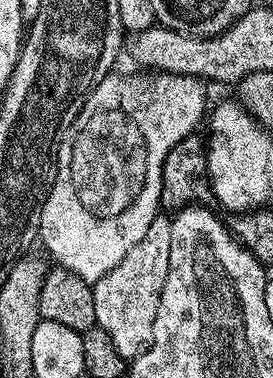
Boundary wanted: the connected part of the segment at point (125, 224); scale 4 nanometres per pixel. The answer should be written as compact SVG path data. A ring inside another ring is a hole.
M159 72L155 76L157 79L153 85L143 85L142 82L135 81L132 77L116 76L103 77L92 88L86 103L82 107L82 111L78 111L78 115L69 123L64 131L64 136L60 138L60 150L56 160L56 178L52 184L52 190L48 192L46 203L42 207L40 228L38 230L39 240L41 242L44 240L44 245L48 248L49 254L47 253L47 256L49 258L52 256L56 260L53 262L59 268L74 271L74 275L78 275L82 280L89 283L102 279L102 275L106 275L106 271L114 271L114 267L118 267L118 263L122 263L122 259L126 259L126 251L130 251L130 247L134 247L134 243L138 243L138 239L142 239L142 235L146 235L150 223L162 209L160 204L160 196L162 195L162 163L166 163L166 155L170 155L170 150L174 147L174 143L182 143L182 139L191 137L197 132L196 128L200 125L200 119L203 115L205 118L206 109L204 113L204 104L208 101L208 93L204 90L207 89L205 82L198 77Z

